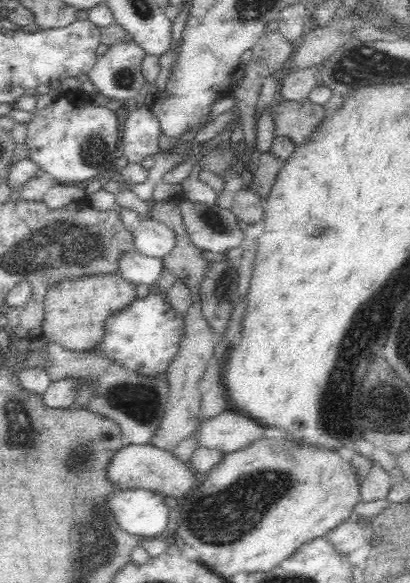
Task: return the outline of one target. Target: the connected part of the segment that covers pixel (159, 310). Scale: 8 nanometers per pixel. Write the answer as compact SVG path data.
M150 290L146 297L136 297L126 310L112 314L108 318L102 342L91 350L102 351L104 355L122 361L128 369L136 369L140 373L155 375L166 371L172 358L176 356L181 336L182 315L172 311L167 293L155 293Z

